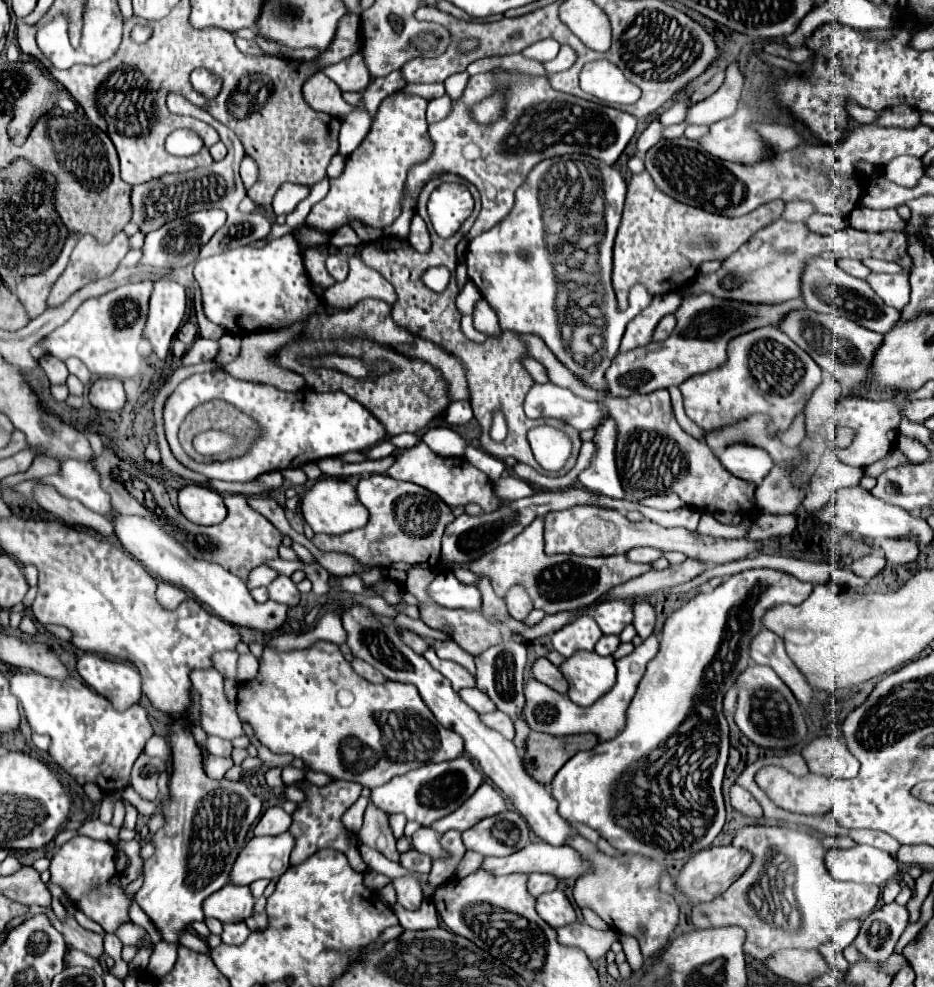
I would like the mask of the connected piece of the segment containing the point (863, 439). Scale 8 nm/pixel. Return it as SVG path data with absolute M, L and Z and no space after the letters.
M850 397L848 399L848 409L838 407L840 417L836 419L836 425L840 427L852 427L858 431L856 439L852 441L850 447L838 449L838 457L854 467L866 467L878 459L882 459L894 445L898 437L898 425L900 425L900 409L892 401L870 401L870 399L858 399Z

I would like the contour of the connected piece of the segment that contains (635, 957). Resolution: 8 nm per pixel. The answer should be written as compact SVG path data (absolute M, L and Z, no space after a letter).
M620 933L618 939L620 939L622 947L624 947L624 953L626 953L626 959L628 959L632 971L640 971L644 967L644 961L642 961L642 955L640 955L638 941L632 935L624 935L624 933Z

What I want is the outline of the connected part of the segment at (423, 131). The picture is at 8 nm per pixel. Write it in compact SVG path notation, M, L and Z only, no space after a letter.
M392 93L380 103L372 129L360 143L362 151L354 151L346 157L342 175L330 179L328 195L316 203L306 217L306 225L310 229L334 233L352 221L378 229L394 223L394 219L400 215L406 173L410 167L414 167L414 163L424 163L430 159L430 147L434 147L428 135L426 105L426 99L406 93Z

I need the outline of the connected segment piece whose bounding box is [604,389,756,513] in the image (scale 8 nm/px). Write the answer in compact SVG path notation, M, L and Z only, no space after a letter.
M666 389L648 395L634 393L626 399L606 395L606 407L618 425L616 469L620 483L630 499L676 493L686 505L704 511L750 511L754 505L756 483L728 473L704 441L690 437L674 419L670 395Z

